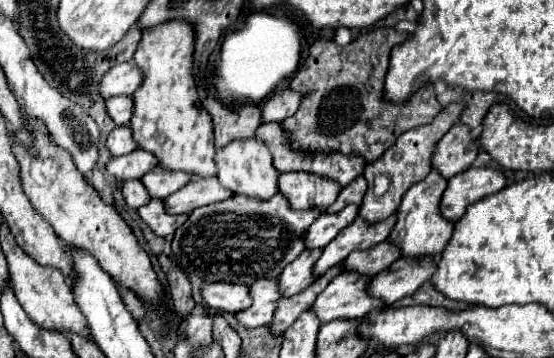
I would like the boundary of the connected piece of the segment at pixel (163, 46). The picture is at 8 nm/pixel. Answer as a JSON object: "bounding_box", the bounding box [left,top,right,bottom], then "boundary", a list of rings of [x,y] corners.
{"bounding_box":[131,20,215,176],"boundary":[[[167,20],[155,28],[147,28],[135,52],[135,62],[145,74],[145,82],[133,94],[135,110],[131,118],[133,136],[139,148],[153,152],[159,158],[159,166],[167,170],[183,170],[195,176],[215,176],[215,144],[213,144],[213,122],[209,112],[203,112],[195,78],[193,78],[193,52],[195,52],[195,30],[187,20]]]}

